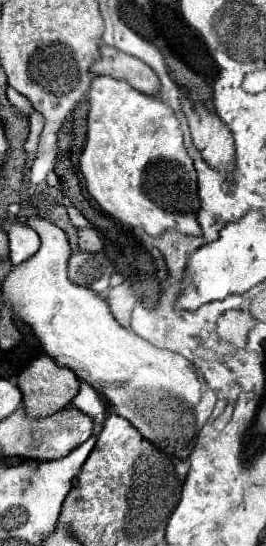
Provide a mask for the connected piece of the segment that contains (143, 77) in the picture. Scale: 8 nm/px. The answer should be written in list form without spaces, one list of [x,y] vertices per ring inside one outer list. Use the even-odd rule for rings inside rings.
[[[111,46],[99,48],[101,58],[91,66],[93,74],[107,74],[117,80],[129,82],[135,90],[145,94],[157,94],[159,92],[159,80],[155,78],[155,72],[141,60],[115,50]]]

